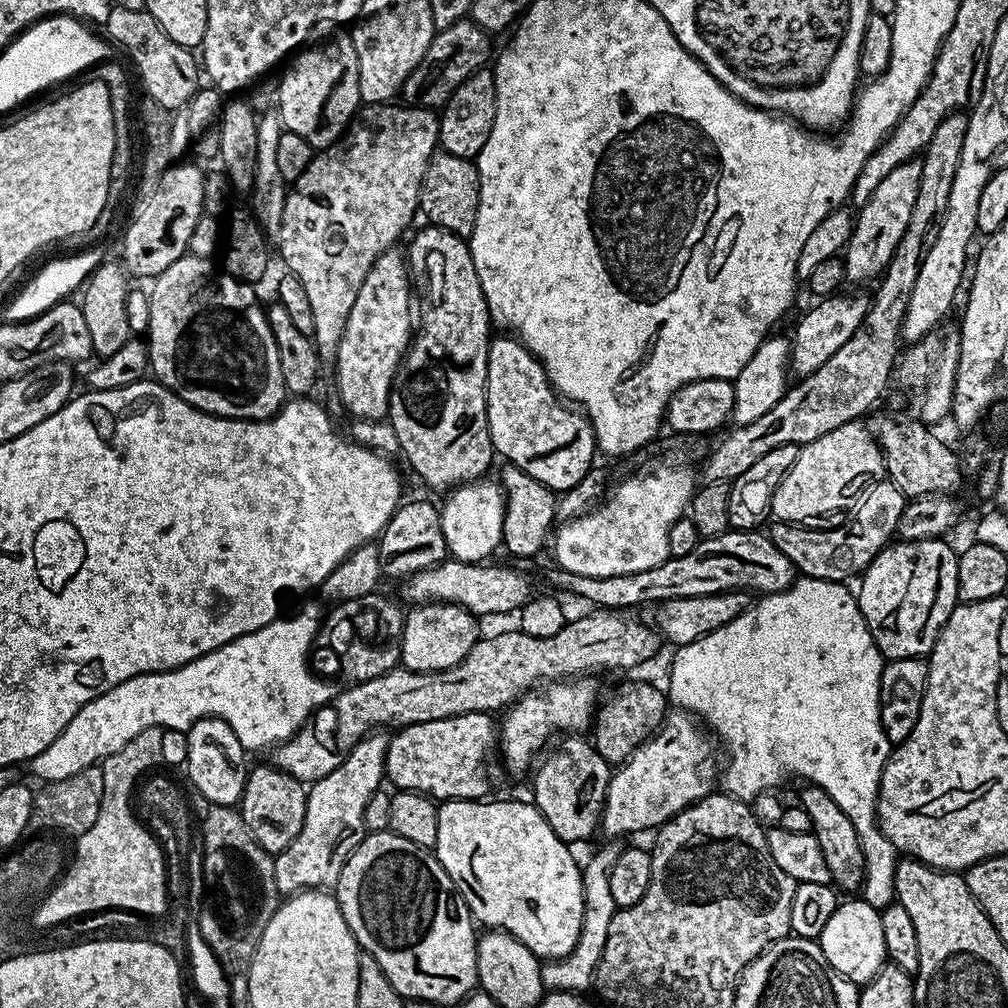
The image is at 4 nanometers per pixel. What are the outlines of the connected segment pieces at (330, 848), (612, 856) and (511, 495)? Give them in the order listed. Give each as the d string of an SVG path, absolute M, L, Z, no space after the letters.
M377 730L365 736L336 770L308 788L302 830L298 830L298 838L294 838L286 850L274 856L274 882L281 897L287 898L305 890L335 889L342 866L346 866L350 854L366 835L366 802L370 802L372 795L381 791L386 780L384 759L389 737L383 735L383 731Z
M609 839L602 848L585 863L582 868L584 878L584 913L582 914L582 934L578 934L578 942L568 956L560 960L549 960L541 967L542 982L548 992L574 992L584 994L587 988L593 987L596 971L602 958L602 950L606 950L606 938L610 938L610 918L617 912L614 898L610 895L610 870L614 870L614 862L618 862L618 854L622 854L625 845L619 839Z
M510 463L503 465L498 483L504 489L504 521L502 522L502 548L515 558L536 558L544 548L544 543L549 543L553 535L552 523L557 523L556 506L557 493L551 488L542 486L526 470L518 470L518 466Z

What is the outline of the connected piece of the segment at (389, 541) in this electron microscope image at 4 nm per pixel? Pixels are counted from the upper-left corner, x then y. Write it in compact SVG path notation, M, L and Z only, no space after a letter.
M412 500L401 503L396 513L390 517L384 531L378 537L380 549L380 570L385 577L393 576L397 582L433 568L449 555L446 538L442 534L440 508L428 500Z

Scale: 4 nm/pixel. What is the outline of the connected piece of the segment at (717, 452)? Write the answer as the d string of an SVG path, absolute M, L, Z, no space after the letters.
M957 110L948 113L942 122L938 122L938 130L934 130L934 138L930 138L930 142L924 148L922 153L922 182L918 186L918 198L914 201L914 214L910 214L910 226L906 226L906 234L902 234L902 242L898 242L898 250L894 250L894 254L890 258L888 267L884 269L882 275L879 277L878 283L875 285L876 293L873 291L870 296L870 303L868 306L868 313L862 322L862 326L858 326L858 330L854 330L854 338L850 338L850 342L846 342L846 346L842 346L842 350L837 350L836 353L830 358L830 362L826 362L826 366L818 366L818 370L814 374L803 377L799 382L800 384L793 383L785 392L782 399L774 406L774 410L766 410L766 414L762 414L762 418L757 418L755 422L749 424L741 424L733 427L732 433L713 450L708 456L708 465L704 468L703 479L708 482L731 482L739 478L742 474L746 474L746 470L750 470L750 466L754 466L754 462L758 462L758 458L762 458L766 454L770 454L770 450L781 448L787 444L795 444L803 446L814 442L814 438L822 438L822 434L830 434L830 430L838 430L838 426L846 426L851 420L860 420L864 415L875 406L880 400L880 395L888 388L888 380L893 379L894 369L898 363L898 349L902 344L902 337L900 334L900 327L904 321L906 314L906 306L910 304L910 294L914 294L914 282L918 282L918 270L922 270L922 258L926 258L926 254L930 250L930 246L934 246L934 241L938 239L938 230L942 230L942 218L946 218L946 205L950 202L950 186L954 183L954 174L958 170L958 158L962 158L962 141L966 138L966 126L968 125L967 115L963 111Z

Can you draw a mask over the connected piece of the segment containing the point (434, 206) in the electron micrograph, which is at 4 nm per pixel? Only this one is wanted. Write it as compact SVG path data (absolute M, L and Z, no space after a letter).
M443 150L433 155L432 161L424 175L420 187L419 211L428 215L429 225L452 232L456 236L472 235L478 218L478 202L480 201L480 175L473 161L458 158L458 154L450 154Z

